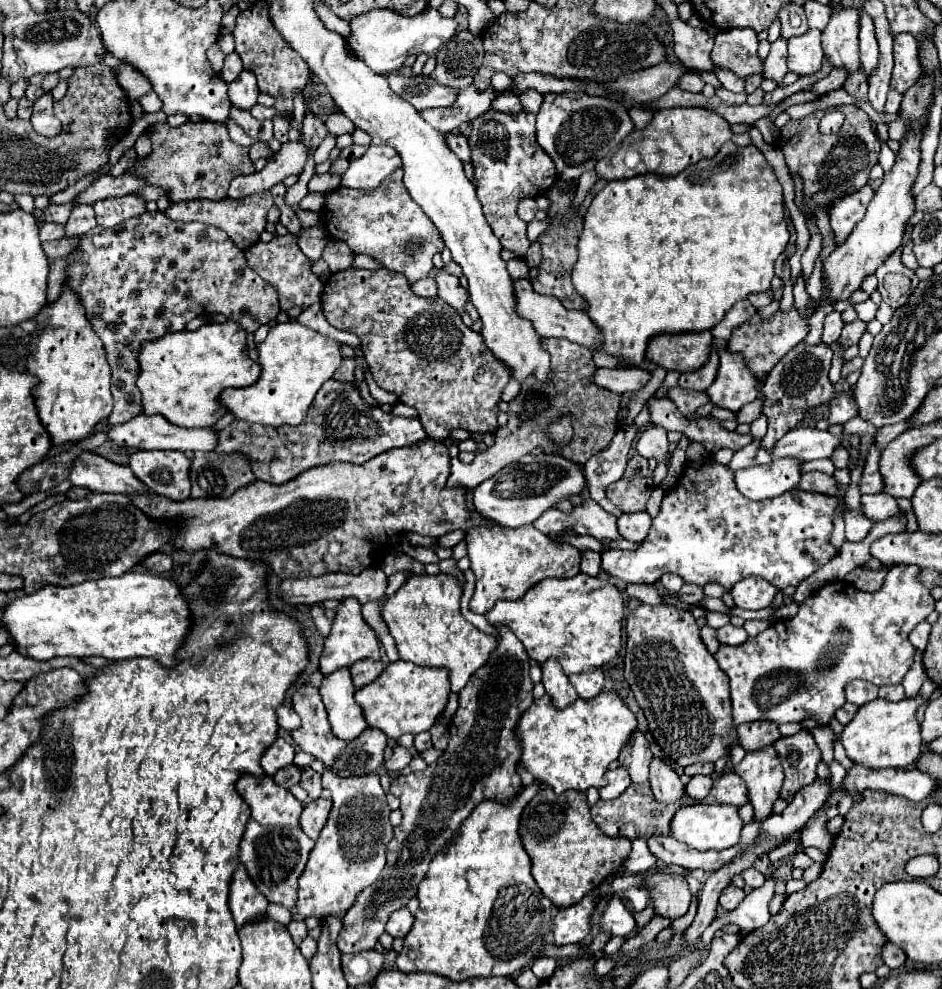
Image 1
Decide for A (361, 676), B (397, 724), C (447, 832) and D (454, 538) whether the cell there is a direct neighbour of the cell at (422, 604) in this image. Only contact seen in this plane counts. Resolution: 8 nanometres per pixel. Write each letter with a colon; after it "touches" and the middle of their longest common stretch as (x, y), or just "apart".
A: apart
B: touches (431, 667)
C: touches (480, 668)
D: apart

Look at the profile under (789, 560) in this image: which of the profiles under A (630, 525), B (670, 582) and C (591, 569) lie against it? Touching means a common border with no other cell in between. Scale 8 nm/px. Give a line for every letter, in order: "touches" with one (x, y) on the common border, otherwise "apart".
A: touches (648, 531)
B: touches (674, 573)
C: touches (601, 564)

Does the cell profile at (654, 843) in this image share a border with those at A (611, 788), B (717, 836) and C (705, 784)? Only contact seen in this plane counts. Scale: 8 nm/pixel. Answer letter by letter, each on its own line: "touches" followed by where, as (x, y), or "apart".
A: apart
B: touches (699, 851)
C: apart

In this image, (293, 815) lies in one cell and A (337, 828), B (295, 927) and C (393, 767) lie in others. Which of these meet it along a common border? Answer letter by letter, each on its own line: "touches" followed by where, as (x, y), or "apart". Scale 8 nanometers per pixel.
A: apart
B: apart
C: apart

